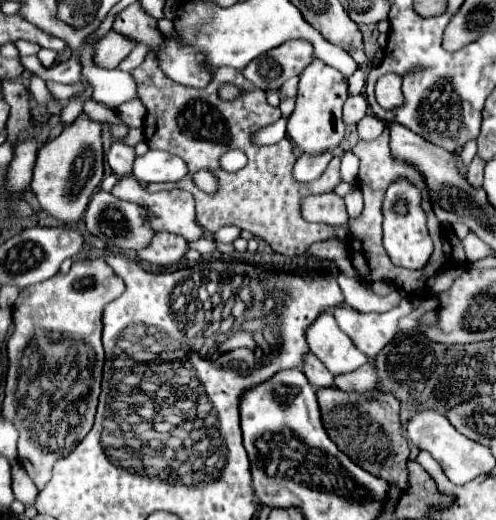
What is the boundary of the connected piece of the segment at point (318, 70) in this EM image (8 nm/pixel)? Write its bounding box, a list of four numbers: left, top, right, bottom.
[288,59,348,155]

